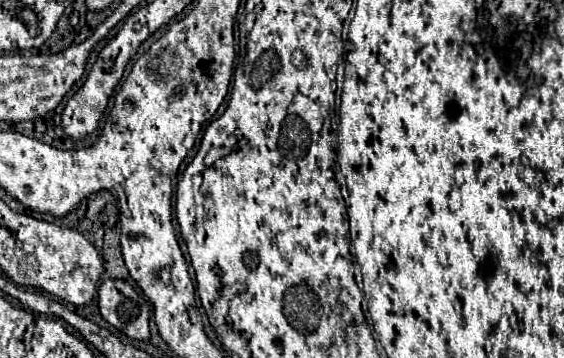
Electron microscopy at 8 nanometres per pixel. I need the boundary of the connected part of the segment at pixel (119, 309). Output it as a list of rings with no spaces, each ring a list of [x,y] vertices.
[[[103,281],[99,287],[99,309],[103,319],[127,337],[149,339],[149,303],[127,281]]]

